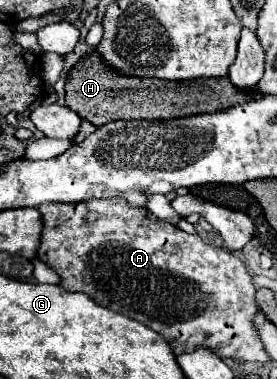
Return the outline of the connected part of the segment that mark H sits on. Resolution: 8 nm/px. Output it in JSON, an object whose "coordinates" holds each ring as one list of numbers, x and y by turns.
{"coordinates":[[83,38,77,42,75,50,65,56,65,72,67,72,65,76,67,106,95,126,101,126,113,120,181,118,181,116,203,114,211,110,223,110,251,98,261,98,257,90,253,94,237,92,229,82,229,78,165,82,165,80,153,80,153,78,139,80,133,76,119,76,109,66,105,66,99,52,91,50]]}

